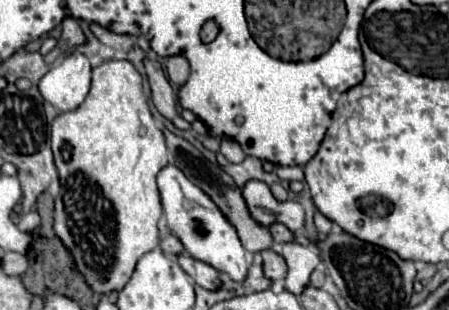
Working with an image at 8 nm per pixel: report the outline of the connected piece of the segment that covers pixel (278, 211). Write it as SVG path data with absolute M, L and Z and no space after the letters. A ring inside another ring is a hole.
M259 180L247 182L243 188L243 196L245 196L245 202L249 206L251 216L263 226L269 226L273 222L281 222L291 232L305 226L303 206L299 202L293 202L293 200L277 202L265 182L259 182Z

